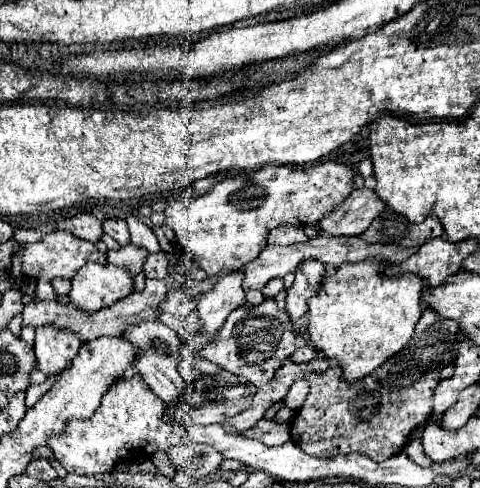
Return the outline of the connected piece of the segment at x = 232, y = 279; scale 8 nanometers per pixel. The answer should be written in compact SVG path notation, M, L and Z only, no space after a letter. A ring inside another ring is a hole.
M243 270L227 272L219 276L211 290L197 296L199 300L199 318L203 320L203 332L199 332L189 346L193 350L199 350L199 346L211 342L211 336L219 332L225 318L231 310L243 304L245 290L243 290Z

